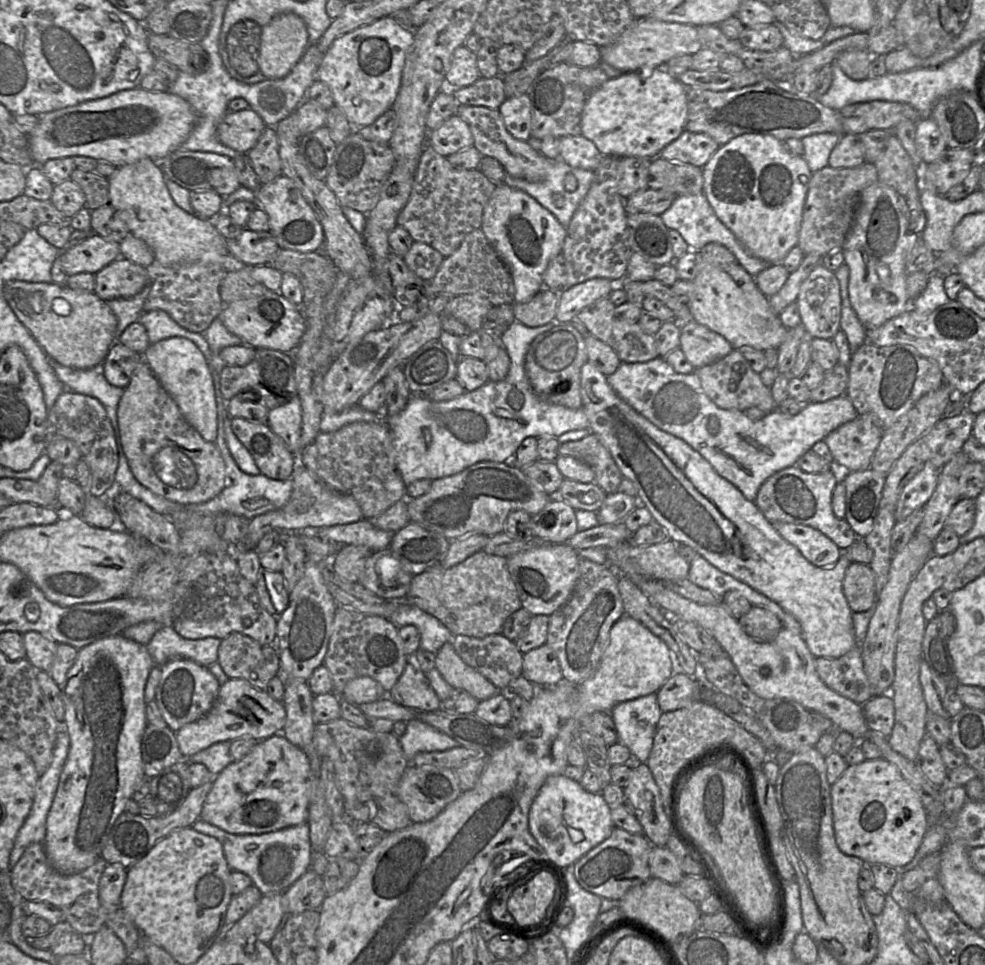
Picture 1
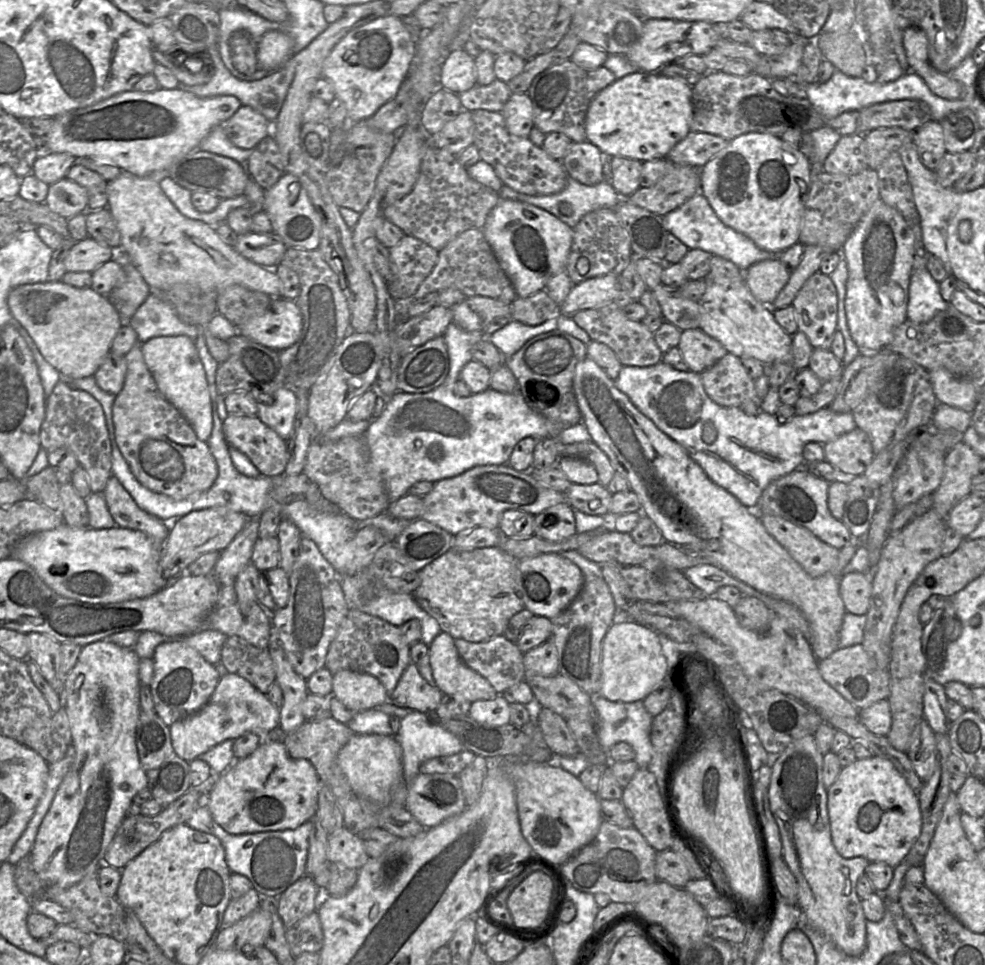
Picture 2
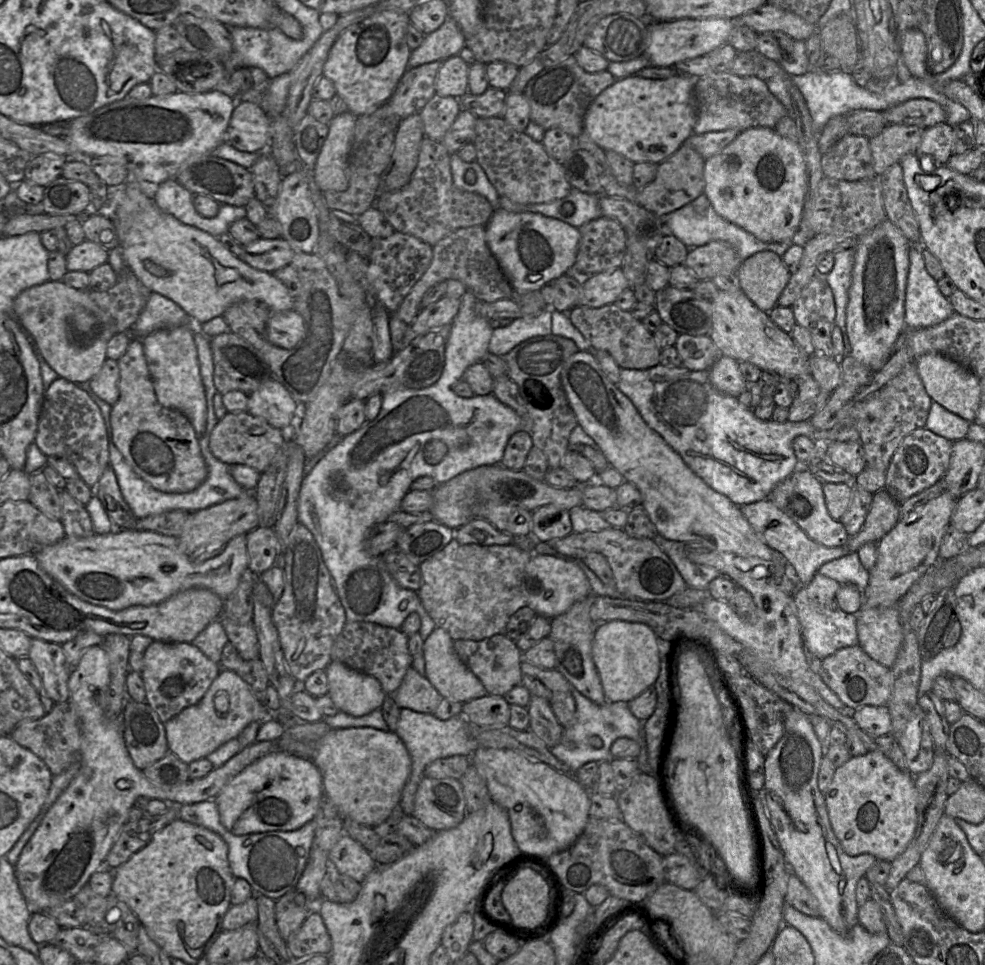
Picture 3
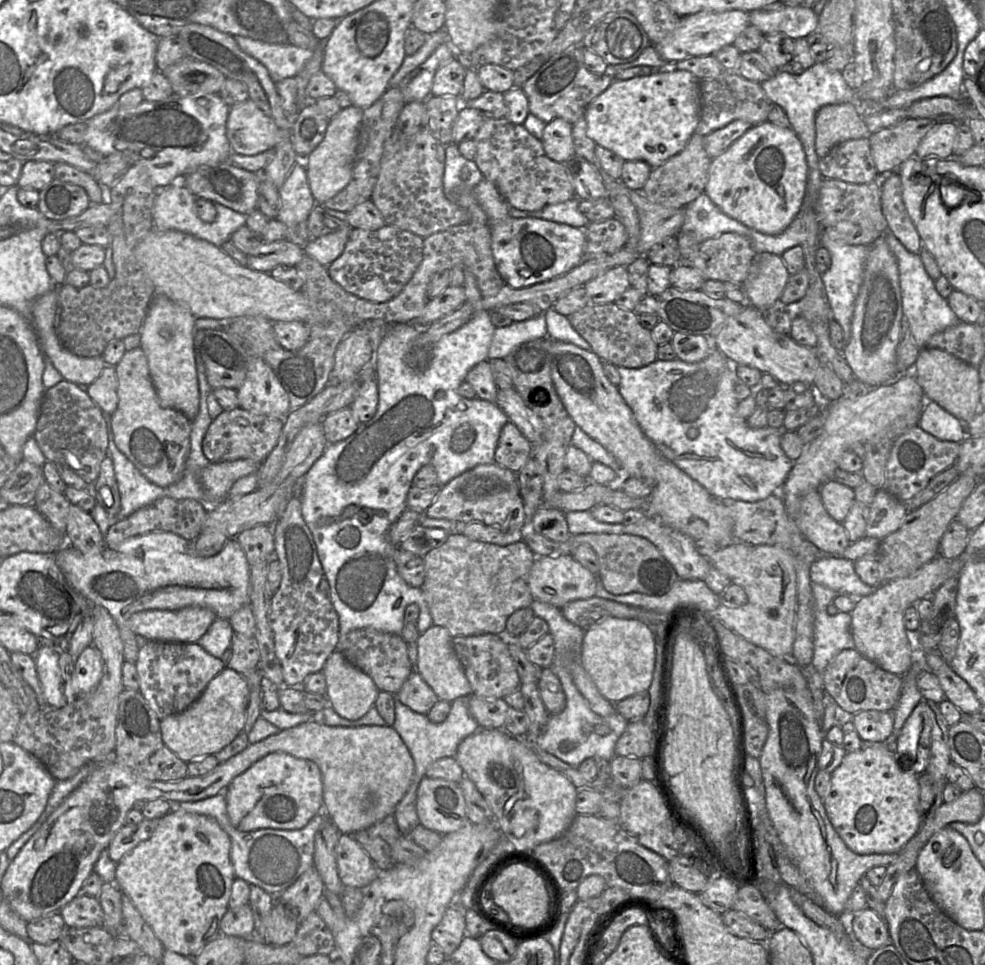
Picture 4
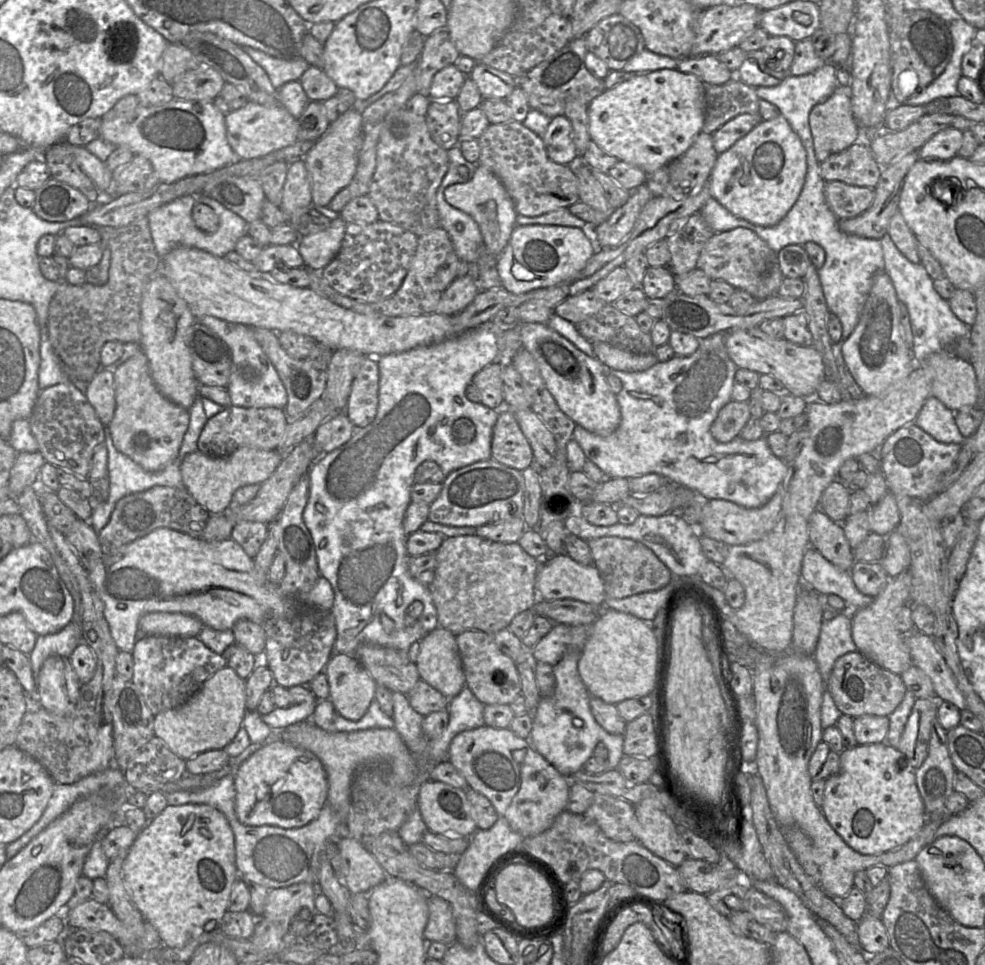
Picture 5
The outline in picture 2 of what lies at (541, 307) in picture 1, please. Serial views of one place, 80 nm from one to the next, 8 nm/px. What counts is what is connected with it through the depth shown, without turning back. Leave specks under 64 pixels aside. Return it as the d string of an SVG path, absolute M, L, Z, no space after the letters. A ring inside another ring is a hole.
M545 289L528 297L516 297L510 306L511 318L528 326L539 325L559 315L559 305Z

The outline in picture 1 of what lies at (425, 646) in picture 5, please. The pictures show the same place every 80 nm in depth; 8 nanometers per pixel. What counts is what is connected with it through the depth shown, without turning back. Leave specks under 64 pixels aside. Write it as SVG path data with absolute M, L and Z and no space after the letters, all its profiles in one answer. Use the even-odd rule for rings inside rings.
M446 642L435 654L435 668L454 689L463 689L478 701L498 693L498 689L456 653L452 642Z

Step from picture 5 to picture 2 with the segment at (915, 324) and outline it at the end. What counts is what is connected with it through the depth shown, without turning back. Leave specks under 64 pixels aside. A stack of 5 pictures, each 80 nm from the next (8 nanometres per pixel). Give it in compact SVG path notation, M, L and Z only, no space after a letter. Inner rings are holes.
M927 268L913 270L909 285L907 317L914 323L930 321L950 305L940 293L940 285Z

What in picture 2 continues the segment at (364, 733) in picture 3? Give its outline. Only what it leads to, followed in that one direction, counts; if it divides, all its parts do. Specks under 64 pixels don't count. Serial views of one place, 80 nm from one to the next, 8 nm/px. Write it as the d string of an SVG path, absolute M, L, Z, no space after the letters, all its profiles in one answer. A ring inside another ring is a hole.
M355 733L340 750L338 763L352 790L379 806L391 803L391 789L404 774L402 748L395 735Z

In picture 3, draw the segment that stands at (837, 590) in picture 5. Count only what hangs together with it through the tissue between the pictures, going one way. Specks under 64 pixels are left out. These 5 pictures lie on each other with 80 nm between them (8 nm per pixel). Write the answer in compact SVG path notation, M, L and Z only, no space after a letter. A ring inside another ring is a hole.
M858 552L848 553L841 558L824 563L817 573L834 579L840 584L854 584L862 592L869 584L870 572L862 566Z

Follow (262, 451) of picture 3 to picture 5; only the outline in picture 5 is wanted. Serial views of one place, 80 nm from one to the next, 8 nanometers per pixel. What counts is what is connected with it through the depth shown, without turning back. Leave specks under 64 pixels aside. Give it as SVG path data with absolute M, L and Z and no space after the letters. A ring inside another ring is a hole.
M230 405L208 418L198 439L198 450L211 457L225 457L241 447L274 450L282 440L287 426L283 409L245 408Z

